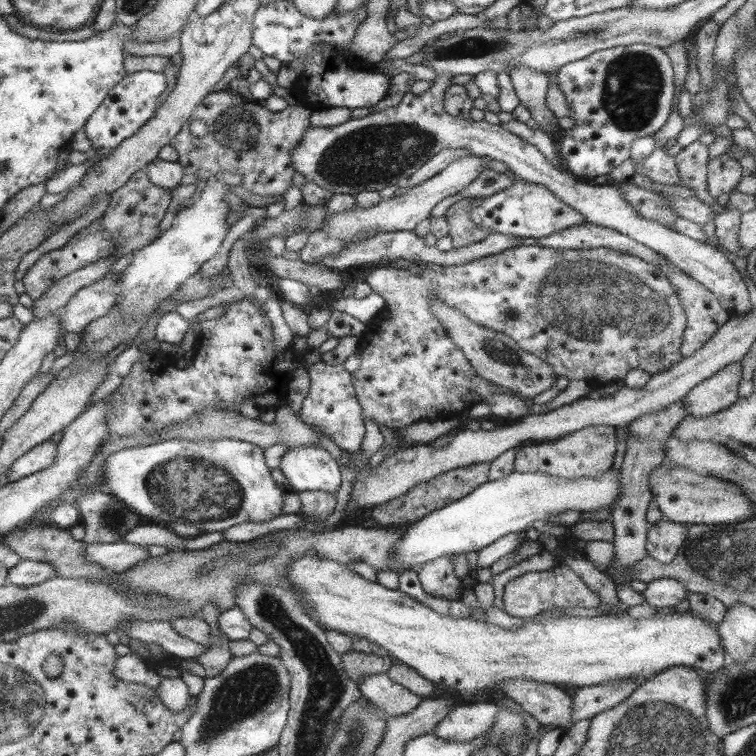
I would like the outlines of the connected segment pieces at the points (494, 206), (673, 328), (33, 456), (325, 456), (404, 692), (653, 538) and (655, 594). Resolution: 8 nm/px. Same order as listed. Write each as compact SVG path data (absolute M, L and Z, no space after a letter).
M518 179L512 186L492 196L478 199L469 210L471 221L496 234L511 234L524 238L544 238L549 234L586 223L579 211L568 206L547 186Z
M516 245L462 266L443 266L440 272L427 268L419 275L412 275L408 269L384 266L370 271L365 278L372 291L385 300L384 310L388 312L388 318L384 318L382 310L382 316L371 319L359 337L362 362L352 373L352 379L364 418L395 432L418 422L458 417L480 403L488 404L491 414L502 418L520 419L529 415L528 398L521 394L522 400L498 392L498 385L480 377L480 372L468 362L464 351L452 344L448 331L429 310L429 302L434 297L456 307L480 326L510 334L522 349L550 364L556 375L566 376L569 381L585 380L596 389L606 387L611 381L623 381L628 372L636 368L652 376L684 360L680 349L687 328L687 315L679 301L678 290L658 266L619 250L562 250Z
M48 440L36 446L35 449L30 449L28 454L19 458L19 460L13 464L11 475L8 476L6 484L19 481L21 478L48 468L57 457L56 446L56 442Z
M318 446L288 449L282 455L279 468L288 480L287 485L297 494L318 489L338 494L337 488L343 481L339 462Z
M387 673L362 676L361 694L382 710L386 717L410 714L423 701L423 697L397 683Z
M663 517L650 524L647 530L647 554L668 564L674 560L676 552L687 539L688 527L689 525L676 524Z
M659 578L649 582L647 588L642 592L643 597L650 606L676 607L682 600L686 600L690 592L680 581L673 578Z

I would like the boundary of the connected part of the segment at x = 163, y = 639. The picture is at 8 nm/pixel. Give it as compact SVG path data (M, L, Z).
M132 619L123 626L130 639L142 643L154 643L176 659L196 658L210 650L212 644L200 645L178 634L169 621L141 621Z

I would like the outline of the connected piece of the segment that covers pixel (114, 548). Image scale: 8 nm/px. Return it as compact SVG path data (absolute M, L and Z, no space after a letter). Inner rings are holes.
M110 542L87 545L87 561L100 563L111 572L132 570L137 562L147 560L149 552L146 547L129 542Z

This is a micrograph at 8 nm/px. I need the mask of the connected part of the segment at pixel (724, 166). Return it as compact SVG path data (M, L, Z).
M723 153L708 162L707 187L714 198L728 194L737 188L745 170L734 156Z

